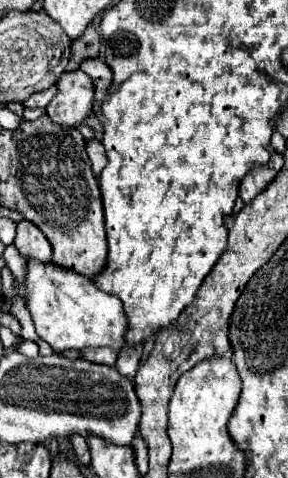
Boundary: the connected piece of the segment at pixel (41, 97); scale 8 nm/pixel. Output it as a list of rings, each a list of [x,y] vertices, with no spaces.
[[[49,87],[49,89],[45,89],[45,91],[39,91],[39,93],[31,95],[23,105],[25,105],[25,107],[29,107],[29,109],[47,107],[47,103],[53,99],[53,95],[55,95],[55,87]]]

